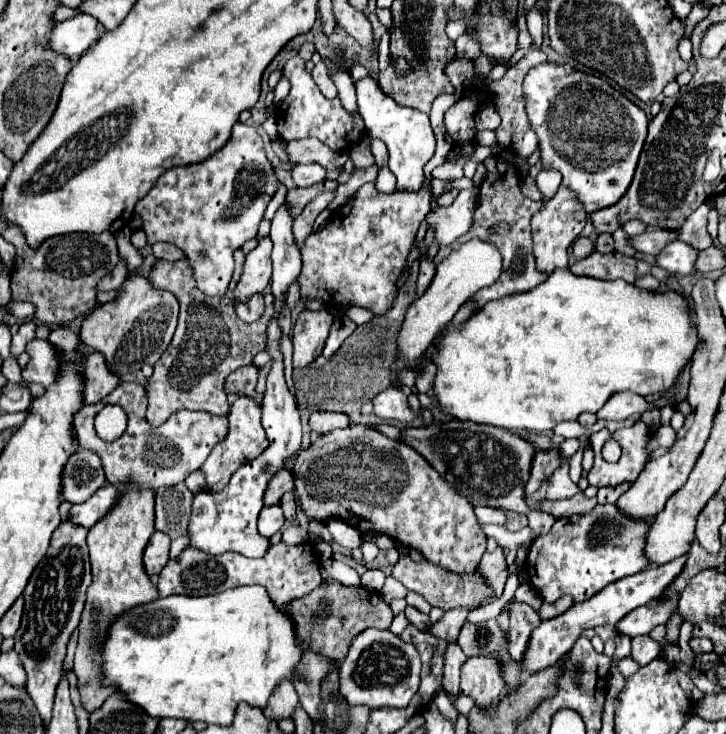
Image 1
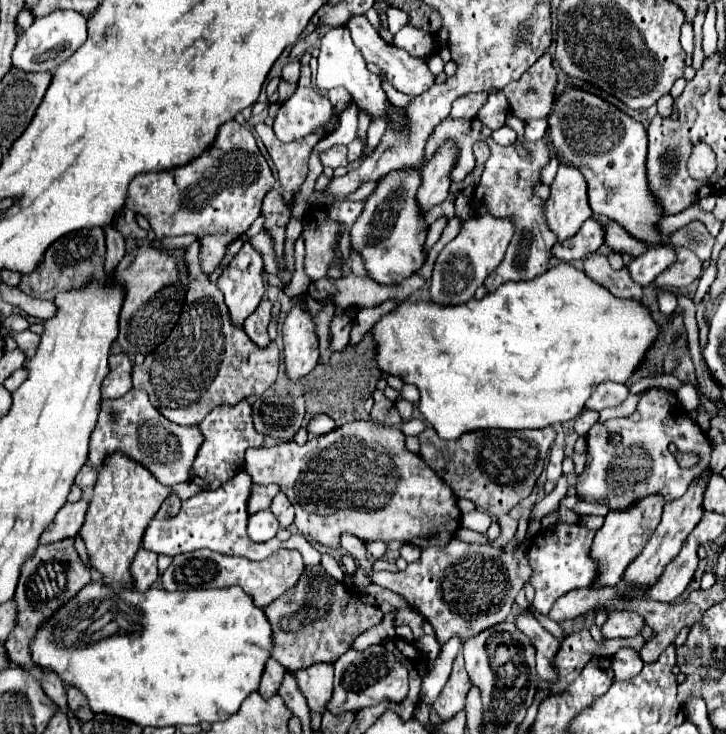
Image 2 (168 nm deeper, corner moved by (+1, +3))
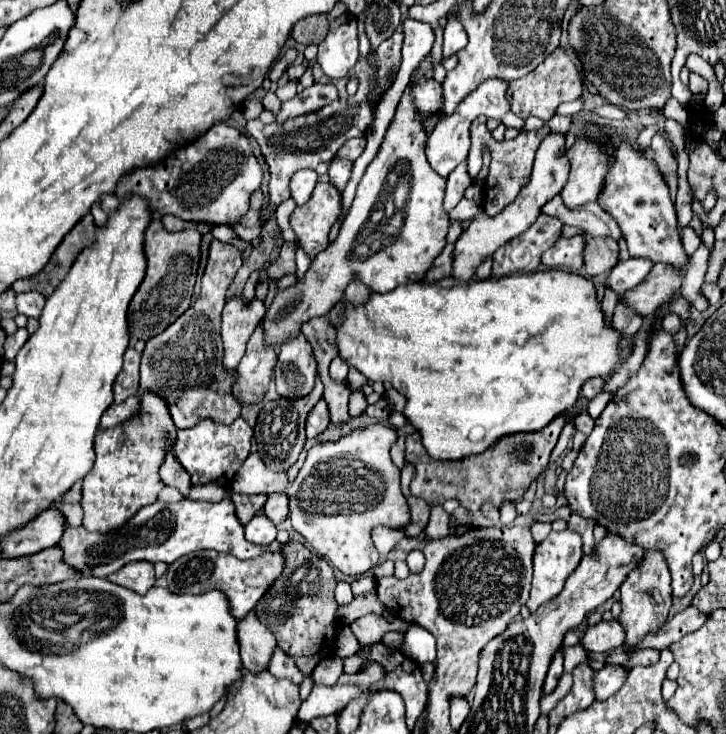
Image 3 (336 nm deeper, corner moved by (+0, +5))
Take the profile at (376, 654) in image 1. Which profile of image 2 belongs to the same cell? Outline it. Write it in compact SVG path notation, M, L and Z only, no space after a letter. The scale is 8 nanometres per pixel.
M380 644L370 646L364 652L348 650L340 660L334 662L334 672L334 694L330 698L330 704L326 704L326 710L332 714L358 712L366 706L382 702L384 698L398 702L408 694L408 670L394 658L394 654L386 652Z

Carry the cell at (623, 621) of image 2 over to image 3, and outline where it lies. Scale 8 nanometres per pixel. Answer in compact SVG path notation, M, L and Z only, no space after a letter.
M601 620L597 626L587 628L587 632L581 638L581 646L589 652L607 652L611 648L617 648L625 642L625 628L619 626L619 622L613 620Z

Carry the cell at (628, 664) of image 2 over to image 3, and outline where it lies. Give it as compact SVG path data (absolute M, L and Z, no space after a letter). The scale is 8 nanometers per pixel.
M605 664L595 676L595 698L607 700L613 696L627 680L627 668L619 664Z

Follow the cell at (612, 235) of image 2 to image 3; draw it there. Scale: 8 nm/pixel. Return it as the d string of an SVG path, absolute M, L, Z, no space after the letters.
M555 196L541 208L541 212L559 218L567 226L577 226L587 238L613 238L615 242L621 240L617 222L597 202L581 206L579 210L567 210L561 196Z

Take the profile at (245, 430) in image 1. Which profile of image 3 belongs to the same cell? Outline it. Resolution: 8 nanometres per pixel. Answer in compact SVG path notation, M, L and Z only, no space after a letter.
M241 416L229 426L215 422L211 418L203 418L199 424L195 424L189 430L177 430L175 456L179 458L183 468L191 474L193 484L215 482L229 488L243 460L249 456L251 438L253 438L253 428Z

